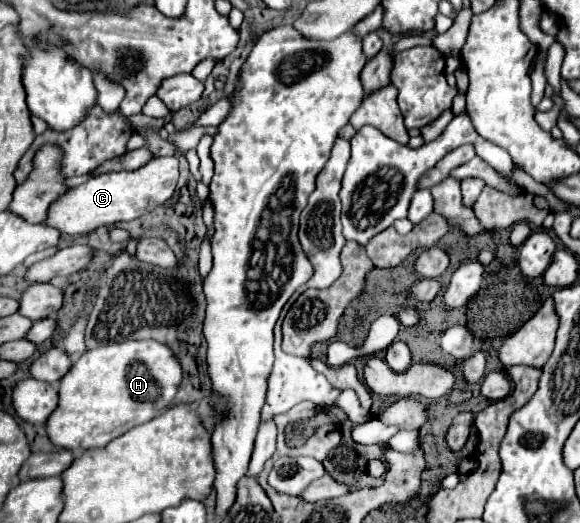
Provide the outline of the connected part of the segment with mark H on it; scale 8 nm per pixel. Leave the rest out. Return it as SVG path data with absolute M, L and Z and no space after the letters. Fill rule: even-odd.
M125 340L119 344L107 344L89 350L69 368L69 372L59 382L59 404L45 422L47 438L53 446L65 450L103 448L113 438L129 432L137 424L149 422L159 412L163 412L177 394L181 378L183 370L181 364L175 360L173 352L165 344L159 344L155 340L139 340L139 342Z

